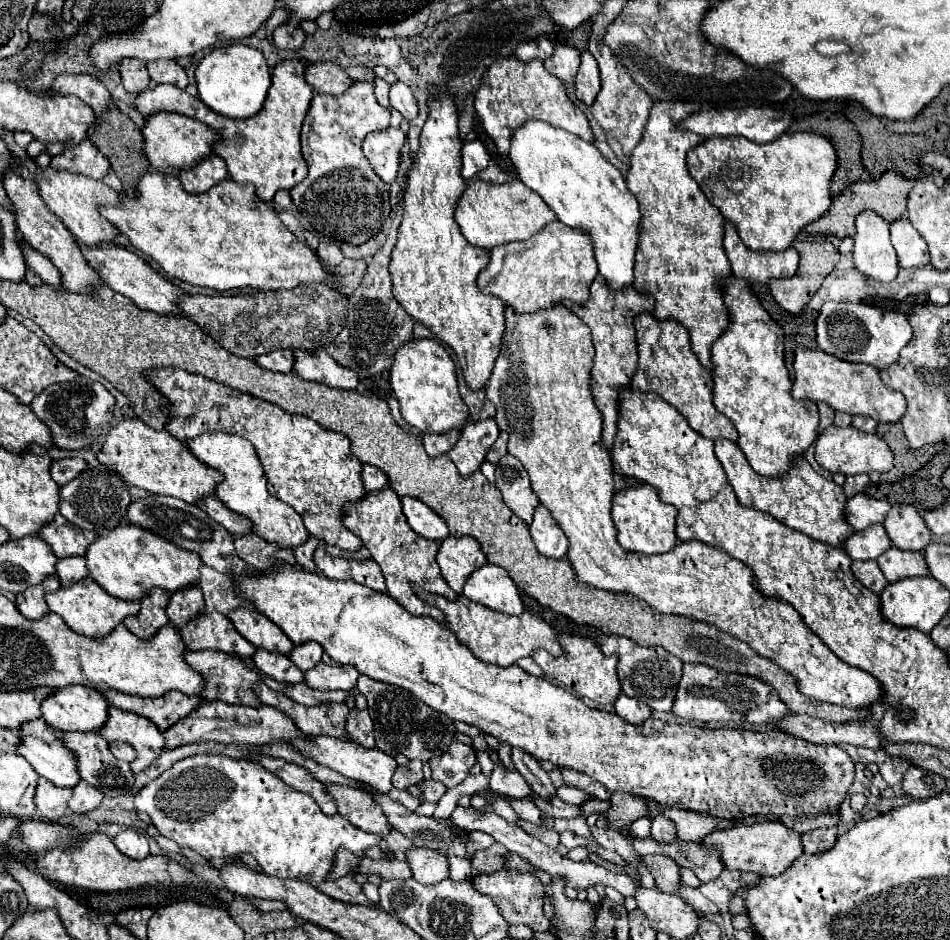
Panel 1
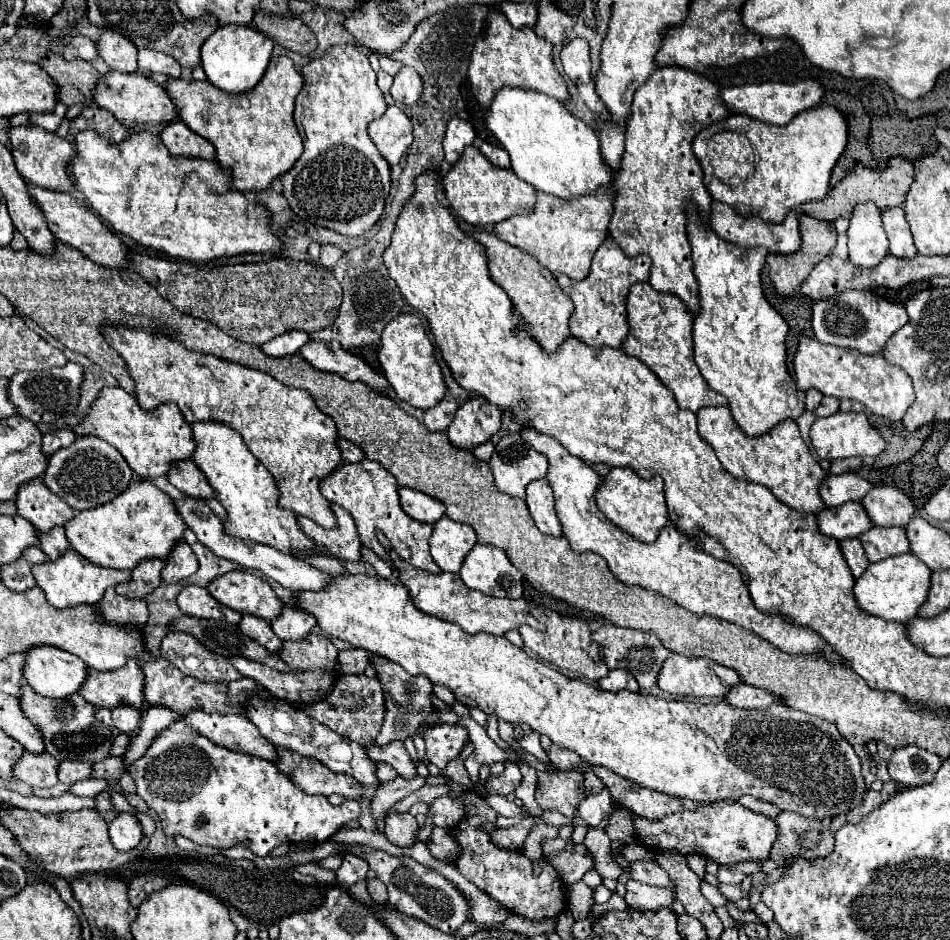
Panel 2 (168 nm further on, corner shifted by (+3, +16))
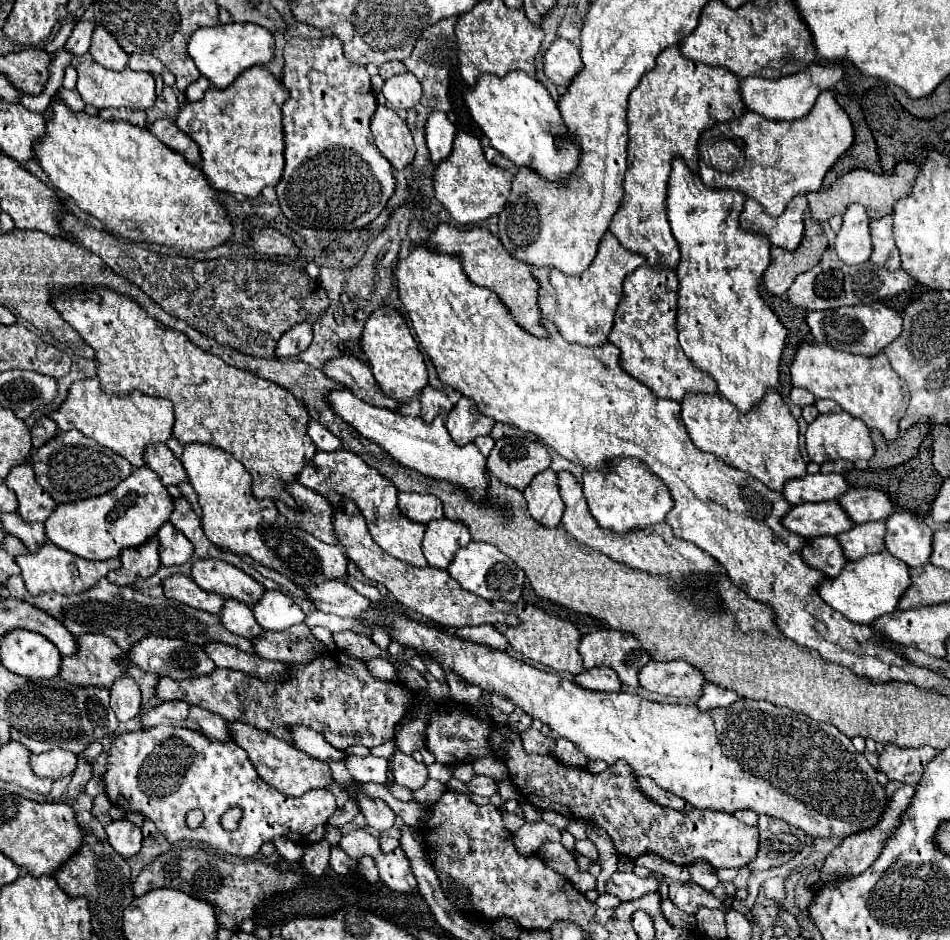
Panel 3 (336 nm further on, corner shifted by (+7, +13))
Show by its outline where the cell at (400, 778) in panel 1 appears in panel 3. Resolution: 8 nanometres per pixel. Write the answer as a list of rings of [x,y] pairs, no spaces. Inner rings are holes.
[[[348,755],[346,769],[360,783],[368,783],[368,781],[384,783],[386,771],[388,771],[388,761],[384,757],[374,757],[374,755],[366,755],[366,757]]]

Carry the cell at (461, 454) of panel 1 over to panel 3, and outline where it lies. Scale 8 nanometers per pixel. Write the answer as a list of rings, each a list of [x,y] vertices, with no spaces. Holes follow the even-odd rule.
[[[460,397],[460,401],[448,413],[446,429],[452,437],[452,441],[462,447],[480,435],[488,435],[492,431],[494,423],[496,421],[492,417],[482,415],[472,401],[468,401],[466,397]]]

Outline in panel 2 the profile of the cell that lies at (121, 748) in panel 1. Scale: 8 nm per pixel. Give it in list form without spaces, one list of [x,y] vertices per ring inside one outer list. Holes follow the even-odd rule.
[[[116,708],[116,712],[112,712],[112,720],[114,720],[114,726],[122,734],[130,734],[138,728],[140,716],[136,716],[136,712],[132,712],[132,708]]]

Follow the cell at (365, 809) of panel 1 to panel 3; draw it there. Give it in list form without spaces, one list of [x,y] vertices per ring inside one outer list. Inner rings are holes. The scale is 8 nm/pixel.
[[[230,721],[228,723],[228,733],[230,733],[232,741],[248,753],[248,759],[254,765],[254,769],[258,771],[258,775],[264,781],[268,781],[274,789],[278,789],[286,795],[302,795],[304,791],[320,789],[320,787],[326,787],[334,781],[326,761],[318,761],[318,759],[306,755],[304,751],[296,749],[294,745],[290,745],[290,743],[286,743],[286,741],[282,741],[282,739],[262,731],[262,729],[252,727],[250,723]]]

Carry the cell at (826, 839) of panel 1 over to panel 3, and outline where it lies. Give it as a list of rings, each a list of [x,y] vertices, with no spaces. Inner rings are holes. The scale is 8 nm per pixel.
[[[768,815],[758,817],[758,855],[750,863],[752,871],[772,869],[790,861],[798,851],[804,849],[806,839],[804,833],[780,819],[772,819]]]

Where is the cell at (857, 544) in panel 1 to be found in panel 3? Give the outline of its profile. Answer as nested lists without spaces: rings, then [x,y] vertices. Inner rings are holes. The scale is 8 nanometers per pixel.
[[[820,501],[790,507],[782,519],[782,525],[792,533],[810,539],[816,535],[844,533],[852,527],[852,521],[836,501]]]

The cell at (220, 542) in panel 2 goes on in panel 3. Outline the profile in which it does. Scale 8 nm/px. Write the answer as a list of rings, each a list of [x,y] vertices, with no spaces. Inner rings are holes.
[[[324,583],[324,587],[308,587],[316,609],[324,613],[334,613],[338,617],[364,617],[366,611],[372,609],[372,601],[356,593],[348,583]]]

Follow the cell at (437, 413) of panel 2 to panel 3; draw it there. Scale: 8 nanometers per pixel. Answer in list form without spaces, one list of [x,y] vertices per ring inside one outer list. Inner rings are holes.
[[[426,385],[422,389],[420,403],[422,403],[422,413],[420,415],[422,415],[424,421],[432,421],[436,415],[446,415],[448,417],[448,411],[454,407],[442,391],[438,391],[430,385]]]

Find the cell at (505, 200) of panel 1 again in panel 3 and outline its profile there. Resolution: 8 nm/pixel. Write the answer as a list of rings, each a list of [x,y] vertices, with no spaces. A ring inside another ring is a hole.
[[[460,129],[454,139],[452,153],[448,155],[448,159],[436,165],[432,179],[434,179],[436,199],[450,211],[450,215],[462,225],[466,223],[476,225],[504,209],[504,203],[510,193],[512,175],[514,175],[514,169],[508,171],[486,161],[480,141]]]

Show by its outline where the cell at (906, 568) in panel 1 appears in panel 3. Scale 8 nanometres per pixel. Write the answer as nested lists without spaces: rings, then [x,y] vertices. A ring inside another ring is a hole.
[[[870,521],[854,525],[852,531],[836,535],[846,559],[862,559],[870,553],[884,551],[884,521]]]

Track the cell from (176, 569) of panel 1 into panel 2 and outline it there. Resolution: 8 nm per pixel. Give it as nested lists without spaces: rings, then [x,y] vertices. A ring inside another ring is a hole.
[[[138,480],[116,500],[88,512],[78,512],[64,528],[72,548],[92,564],[114,570],[132,570],[148,558],[166,560],[184,538],[186,524],[176,516],[172,504],[168,504],[166,492],[148,480]]]

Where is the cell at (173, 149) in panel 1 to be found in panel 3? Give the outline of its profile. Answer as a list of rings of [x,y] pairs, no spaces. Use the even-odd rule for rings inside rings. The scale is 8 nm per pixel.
[[[82,61],[76,67],[78,81],[76,89],[82,95],[84,103],[94,105],[98,109],[106,107],[128,107],[128,109],[150,109],[156,101],[154,93],[154,77],[148,71],[132,71],[132,69],[122,69],[122,71],[112,71],[104,69],[102,65],[96,65],[94,61]]]

